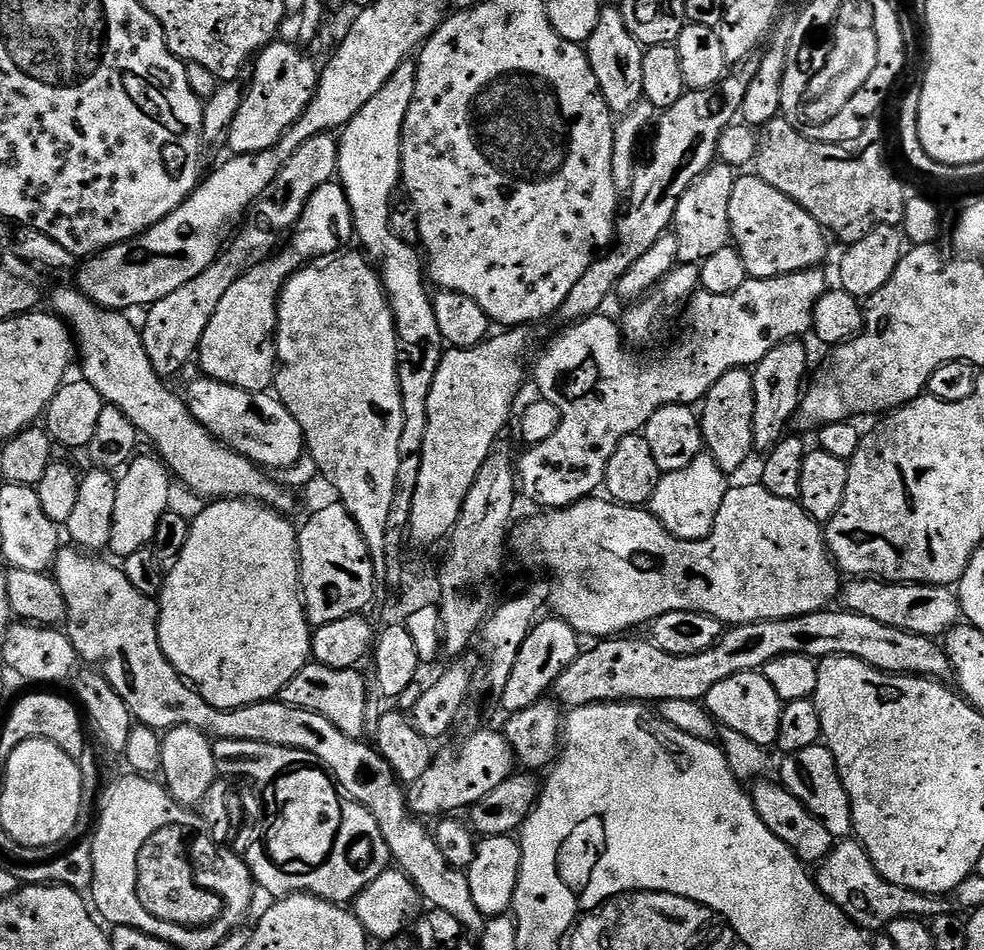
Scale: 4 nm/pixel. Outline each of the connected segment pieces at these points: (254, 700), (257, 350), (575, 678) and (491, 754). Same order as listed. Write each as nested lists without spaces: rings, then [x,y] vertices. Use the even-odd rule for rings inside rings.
[[[220,498],[215,502],[209,503],[203,510],[202,514],[198,514],[196,520],[191,521],[188,529],[188,537],[186,538],[186,546],[182,546],[179,556],[175,560],[171,561],[170,567],[167,569],[164,585],[160,591],[158,597],[158,611],[160,614],[160,621],[158,622],[158,638],[160,639],[160,645],[162,646],[162,654],[168,661],[174,666],[174,670],[178,670],[178,674],[183,676],[197,692],[202,694],[202,698],[210,706],[215,708],[241,708],[247,704],[257,704],[263,700],[270,700],[279,697],[280,691],[282,691],[286,685],[290,682],[290,678],[294,678],[294,674],[298,674],[298,670],[302,670],[304,665],[309,663],[312,654],[312,633],[313,629],[308,623],[308,614],[304,610],[304,601],[302,599],[302,593],[300,590],[300,549],[298,547],[298,532],[292,524],[288,521],[289,517],[283,512],[277,512],[275,508],[269,508],[266,504],[261,504],[257,501],[249,498]]]
[[[329,182],[318,186],[314,194],[306,202],[302,214],[298,218],[295,228],[291,229],[292,245],[285,250],[281,256],[276,256],[273,260],[264,260],[253,263],[248,271],[242,273],[238,282],[222,294],[222,302],[218,302],[218,310],[210,318],[206,326],[206,334],[202,334],[202,342],[198,353],[198,364],[205,377],[209,380],[217,380],[223,384],[233,384],[239,388],[244,388],[247,392],[263,392],[271,389],[274,384],[274,377],[278,367],[276,359],[276,306],[280,303],[280,291],[284,289],[284,282],[293,271],[294,264],[291,260],[295,256],[303,258],[315,258],[318,256],[330,256],[334,252],[339,252],[345,247],[344,244],[354,236],[352,227],[352,211],[350,202],[346,198],[344,188],[338,182]]]
[[[843,610],[832,611],[811,612],[789,620],[759,620],[753,624],[738,624],[729,627],[712,648],[693,656],[666,654],[648,638],[644,640],[604,638],[593,643],[596,644],[593,648],[585,647],[576,661],[559,676],[554,685],[554,693],[556,692],[554,696],[561,705],[569,709],[601,702],[659,702],[674,698],[703,701],[704,695],[718,682],[722,682],[722,678],[730,678],[739,672],[763,669],[766,662],[782,654],[802,654],[813,658],[853,656],[883,672],[927,676],[941,682],[947,681],[953,675],[952,663],[944,651],[943,643],[937,642],[933,637],[898,630],[894,626],[886,626],[886,622],[874,622],[874,618],[866,618],[862,614]]]
[[[480,730],[461,746],[459,754],[454,750],[446,750],[433,759],[431,767],[421,778],[409,785],[406,792],[407,808],[411,815],[427,818],[455,813],[452,811],[460,806],[471,807],[513,773],[512,764],[515,765],[515,762],[514,750],[501,731]]]

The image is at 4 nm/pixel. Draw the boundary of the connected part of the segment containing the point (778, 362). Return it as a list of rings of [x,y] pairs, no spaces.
[[[796,338],[781,341],[770,349],[754,365],[752,381],[754,382],[754,426],[752,442],[757,449],[771,450],[785,435],[783,424],[793,419],[802,395],[800,383],[804,380],[804,371],[808,368],[808,352]]]

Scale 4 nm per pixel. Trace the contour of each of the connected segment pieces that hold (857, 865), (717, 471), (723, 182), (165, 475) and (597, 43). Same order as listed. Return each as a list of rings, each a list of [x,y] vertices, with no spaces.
[[[844,838],[837,843],[832,851],[820,861],[815,869],[814,879],[824,897],[834,902],[834,906],[838,906],[853,922],[865,930],[887,929],[890,922],[903,916],[931,918],[943,916],[946,912],[943,899],[926,896],[923,892],[903,888],[882,878],[874,862],[868,857],[867,850],[855,838]]]
[[[707,454],[696,456],[682,470],[665,472],[650,501],[650,511],[661,526],[679,540],[701,540],[712,533],[722,498],[730,487],[729,477]]]
[[[713,163],[712,167],[698,177],[682,194],[676,207],[674,235],[678,242],[677,261],[680,264],[699,265],[710,254],[718,254],[718,250],[729,247],[730,233],[728,223],[730,214],[730,194],[737,177],[729,164]]]
[[[137,455],[119,473],[116,481],[116,497],[114,498],[114,518],[110,530],[110,542],[107,551],[113,557],[123,558],[134,554],[134,550],[149,547],[155,541],[158,522],[162,514],[168,511],[168,495],[170,494],[170,473],[164,467],[163,460],[155,455]]]
[[[601,7],[598,24],[594,26],[594,34],[590,34],[586,51],[590,66],[594,70],[594,78],[598,78],[598,86],[606,98],[606,106],[614,114],[627,113],[629,111],[627,108],[636,99],[639,101],[644,94],[642,58],[645,49],[632,37],[630,30],[626,30],[626,22],[622,18],[619,7]]]

